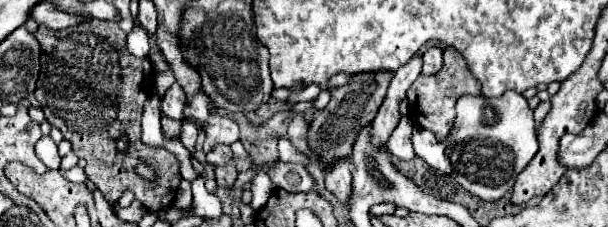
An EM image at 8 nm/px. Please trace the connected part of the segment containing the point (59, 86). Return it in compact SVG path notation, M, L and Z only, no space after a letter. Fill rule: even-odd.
M92 19L76 27L68 27L62 31L46 29L46 25L40 25L36 31L36 39L42 45L42 57L40 57L40 77L34 91L34 97L38 99L46 121L52 127L58 127L66 141L72 143L72 151L86 159L86 175L88 179L102 191L106 201L114 205L120 195L130 189L134 197L144 205L146 211L162 211L168 209L174 201L174 193L180 185L180 173L178 173L178 159L162 149L162 147L150 147L142 143L140 139L140 117L142 117L142 105L152 89L154 71L148 59L136 59L126 49L126 33L118 27L118 23L112 21L100 21ZM126 135L128 147L124 151L118 151L116 141ZM146 163L152 165L156 171L154 181L148 181L136 173L136 165Z

